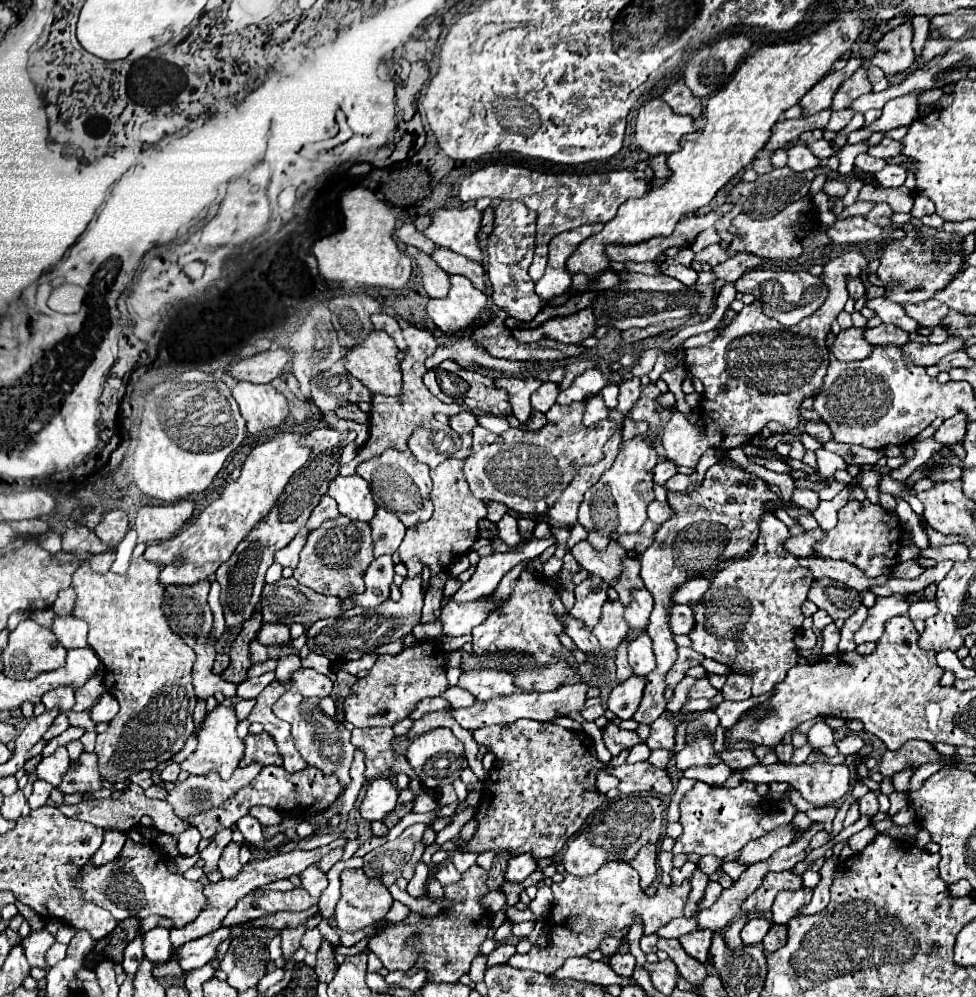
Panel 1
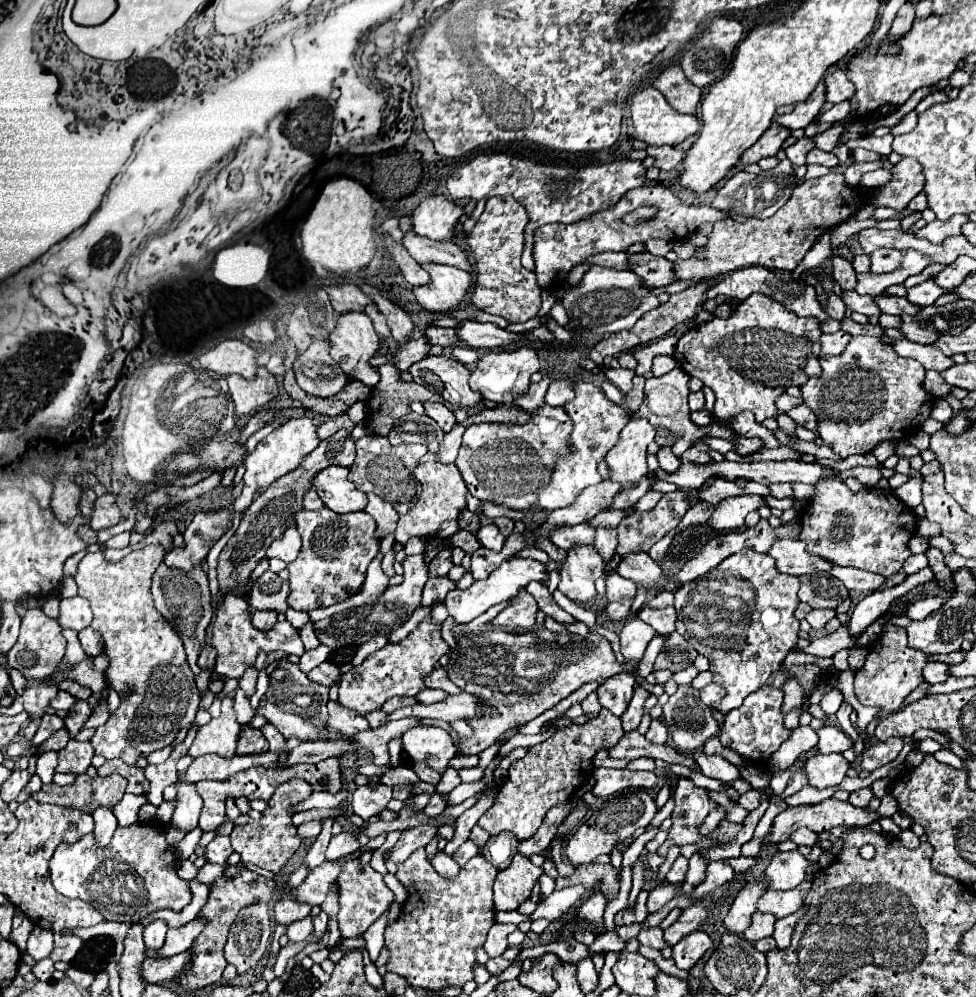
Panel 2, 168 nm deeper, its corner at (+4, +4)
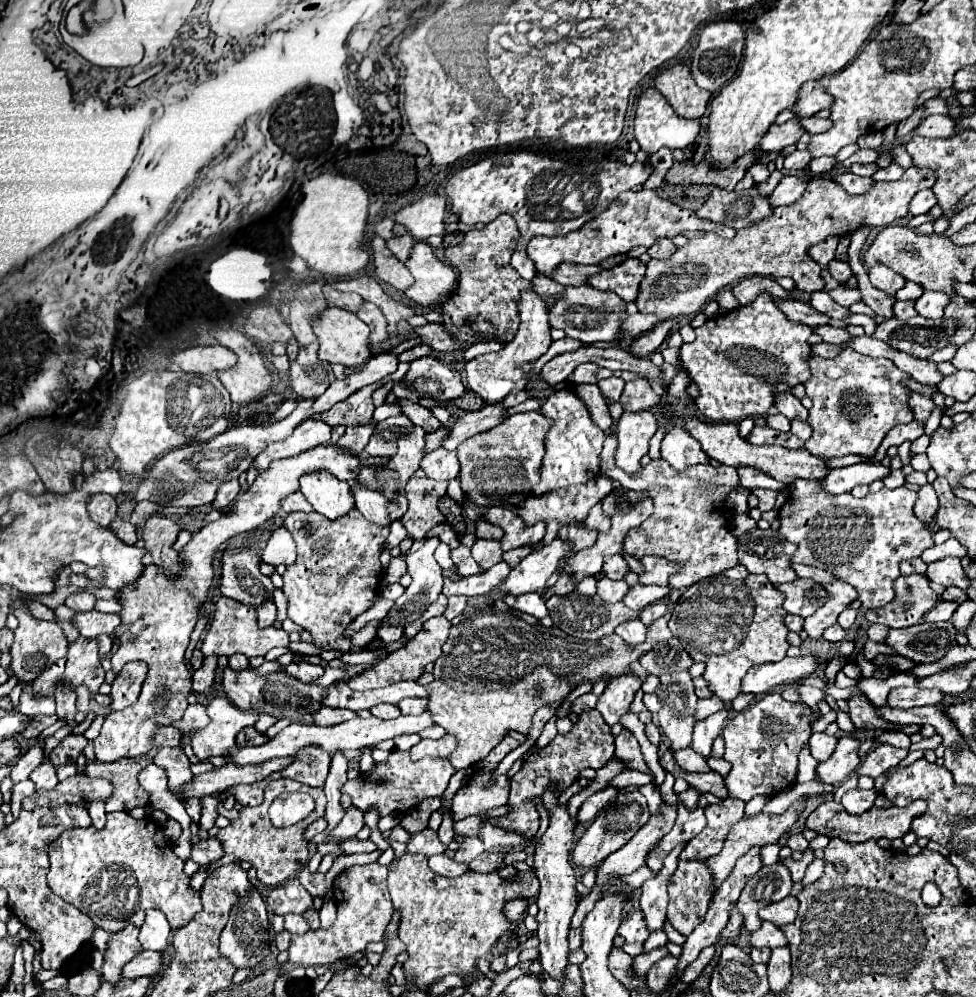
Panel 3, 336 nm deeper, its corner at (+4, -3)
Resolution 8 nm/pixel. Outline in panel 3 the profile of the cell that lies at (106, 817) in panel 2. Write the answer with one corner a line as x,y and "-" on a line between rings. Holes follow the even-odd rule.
95,800
95,802
91,802
89,804
89,814
91,814
91,818
93,818
93,826
97,828
97,830
101,830
101,828
105,828
105,802
101,802
101,800

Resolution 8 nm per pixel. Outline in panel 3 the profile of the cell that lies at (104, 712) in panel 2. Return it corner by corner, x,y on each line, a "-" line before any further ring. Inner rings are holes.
129,662
123,666
123,672
119,672
119,676
113,682
113,702
107,706
109,712
125,710
127,706
133,706
137,702
147,670
149,668
145,662

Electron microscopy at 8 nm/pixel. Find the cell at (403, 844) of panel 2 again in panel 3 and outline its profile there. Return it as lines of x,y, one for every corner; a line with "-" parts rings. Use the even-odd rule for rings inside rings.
425,828
417,834
411,834
411,838
407,842
407,852
409,854
419,852
419,854
425,854
425,856
433,856
433,854
443,854
445,850
447,850
447,846
443,846
439,842
437,830
431,830
431,828

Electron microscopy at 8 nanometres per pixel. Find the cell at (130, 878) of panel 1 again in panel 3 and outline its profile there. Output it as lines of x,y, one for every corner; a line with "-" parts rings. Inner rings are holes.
111,812
107,814
107,826
101,832
93,826
63,832
51,842
49,860
51,868
47,874
47,884
53,894
77,906
81,912
91,916
97,928
111,934
125,928
125,924
135,924
139,928
149,908
161,910
173,930
185,926
197,912
201,912
199,892
189,886
189,876
183,872
183,860
175,856
171,842
163,834
163,826
159,826
153,818
135,820
129,812

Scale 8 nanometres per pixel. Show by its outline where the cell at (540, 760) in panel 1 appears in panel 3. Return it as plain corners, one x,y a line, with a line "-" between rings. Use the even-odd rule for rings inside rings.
598,710
583,712
571,734
555,736
547,748
543,748
537,754
531,754
523,762
521,770
511,778
511,792
509,792
509,802
507,802
511,810
505,816
489,818
489,822
493,822
495,826
499,826
507,832
515,832
525,838
533,838
539,829
539,813
533,800
541,798
541,792
545,792
545,788
549,788
549,784
557,784
557,792
563,792
575,780
579,780
581,770
601,768
603,764
613,758
613,752
615,752
613,740
615,740
615,736
611,734
611,726
601,720

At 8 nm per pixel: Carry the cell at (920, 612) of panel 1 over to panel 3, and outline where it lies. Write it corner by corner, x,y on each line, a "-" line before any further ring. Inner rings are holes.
941,600
941,602
935,604
935,608
931,612
927,612
923,616
923,622
943,622
943,620
949,620
951,614
957,610
957,606
959,606
957,602
945,602
945,600

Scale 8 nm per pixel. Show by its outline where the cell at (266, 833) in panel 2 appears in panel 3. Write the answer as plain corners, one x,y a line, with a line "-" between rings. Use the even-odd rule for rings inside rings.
279,778
279,780
273,780
273,782
267,784
267,788
265,788
265,800
263,800
261,806
243,808
241,816
237,820
233,820
231,826
223,828
217,834
217,840
223,844
225,854
233,854
237,860
251,862
255,866
255,870
257,870
257,878
263,884
267,884
267,886
279,886
279,884
283,884
287,878
295,876
295,872
301,870
307,864
307,860
309,860
307,842
303,838
305,822
301,820
295,826
277,828
269,820
267,810
271,806
271,800
275,800
281,792
309,792
313,796
313,800
315,800
315,810
313,810
313,814
309,814
309,822
313,822
319,816
323,816
323,810
325,810
325,804
327,804
323,788
311,788
311,786
305,786
305,784
289,780
289,778
-
243,816
253,816
253,818
249,818
249,822
243,826

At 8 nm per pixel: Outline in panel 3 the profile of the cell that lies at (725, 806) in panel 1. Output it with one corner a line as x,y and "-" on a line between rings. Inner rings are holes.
677,804
677,820
675,826
671,828
671,832
653,848
653,852
649,852
647,856
647,866
653,872
659,872
663,866
663,858
677,846
677,844
685,844
691,838
695,838
701,830
705,828
705,814
703,808
695,808
689,810
683,804

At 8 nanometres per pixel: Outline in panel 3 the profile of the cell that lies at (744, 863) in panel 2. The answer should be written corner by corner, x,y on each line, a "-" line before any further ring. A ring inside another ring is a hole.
807,850
807,852
803,852
801,860
795,861
793,858
785,858
785,860
781,860
781,864
789,868
793,882
801,882
803,874
805,874
807,866
813,862
813,858
815,858
815,852

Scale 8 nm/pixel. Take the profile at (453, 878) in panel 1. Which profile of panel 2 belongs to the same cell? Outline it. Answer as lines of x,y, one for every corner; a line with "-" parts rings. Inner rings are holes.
439,851
433,859
431,859
433,869
441,875
441,877
455,877
459,871
459,865
453,861
453,857
449,857
447,853

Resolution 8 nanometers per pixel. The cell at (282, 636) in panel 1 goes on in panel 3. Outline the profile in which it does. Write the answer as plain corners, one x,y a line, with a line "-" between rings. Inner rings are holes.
265,600
261,604
261,608
257,608
257,620
261,624
261,628
269,628
275,622
275,604
273,600

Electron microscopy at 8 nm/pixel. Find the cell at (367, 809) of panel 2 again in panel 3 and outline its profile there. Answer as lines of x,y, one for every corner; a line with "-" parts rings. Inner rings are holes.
349,806
345,812
345,818
337,824
337,828
331,832
331,838
337,840
345,840
345,838
353,838
361,828
365,826
363,822
363,812
359,808

